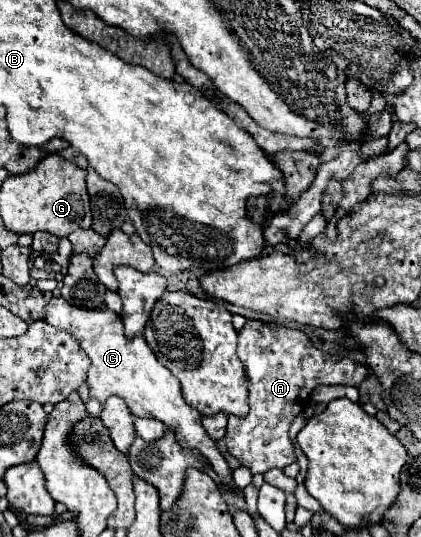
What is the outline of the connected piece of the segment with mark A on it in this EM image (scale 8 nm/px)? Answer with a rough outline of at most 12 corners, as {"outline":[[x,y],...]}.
{"outline":[[246,321],[238,357],[249,412],[228,417],[228,453],[252,475],[296,461],[302,391],[360,385],[352,359],[298,329]]}

